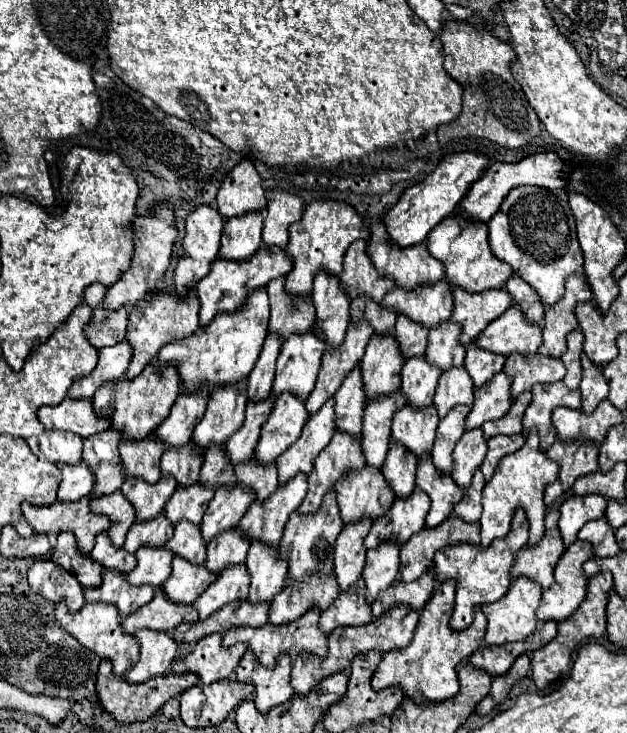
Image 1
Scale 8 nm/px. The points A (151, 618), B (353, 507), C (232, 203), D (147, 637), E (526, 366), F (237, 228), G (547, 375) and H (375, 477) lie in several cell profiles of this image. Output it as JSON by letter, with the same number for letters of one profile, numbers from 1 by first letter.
{"A":1,"B":2,"C":3,"D":4,"E":5,"F":6,"G":5,"H":2}

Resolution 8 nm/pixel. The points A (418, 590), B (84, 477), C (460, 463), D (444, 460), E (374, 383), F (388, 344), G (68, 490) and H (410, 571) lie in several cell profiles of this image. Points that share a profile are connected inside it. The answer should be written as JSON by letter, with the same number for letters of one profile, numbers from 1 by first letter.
{"A":1,"B":2,"C":3,"D":4,"E":5,"F":5,"G":2,"H":6}

